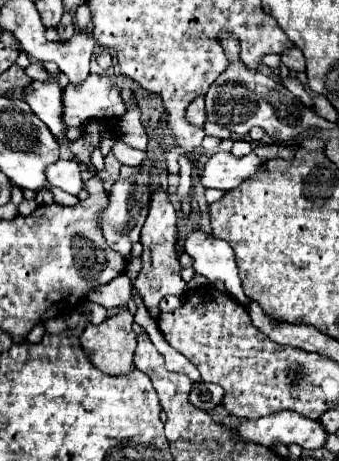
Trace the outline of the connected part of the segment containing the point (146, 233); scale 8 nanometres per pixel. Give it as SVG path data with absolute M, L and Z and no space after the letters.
M163 187L151 189L151 201L149 201L149 213L147 221L141 229L141 243L143 243L143 269L139 277L135 279L135 287L147 305L151 317L159 315L159 301L165 295L183 295L187 291L187 283L181 279L181 265L175 253L177 243L177 213L173 203L169 201L169 193Z

